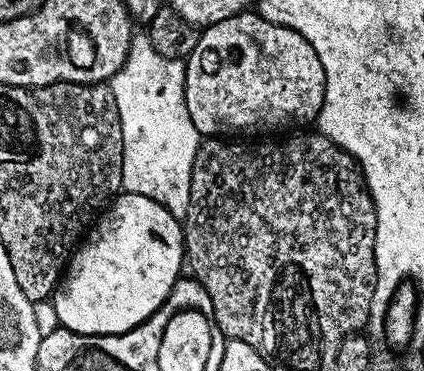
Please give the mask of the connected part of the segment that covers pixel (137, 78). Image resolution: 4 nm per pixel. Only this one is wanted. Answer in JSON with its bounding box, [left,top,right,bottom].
[108,32,200,219]

